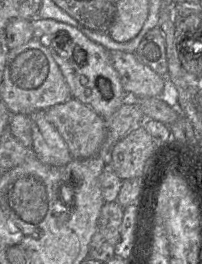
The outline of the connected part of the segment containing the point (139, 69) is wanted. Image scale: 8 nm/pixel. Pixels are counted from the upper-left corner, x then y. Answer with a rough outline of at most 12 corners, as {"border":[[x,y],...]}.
{"border":[[110,51],[129,97],[159,97],[163,76],[134,53]]}

